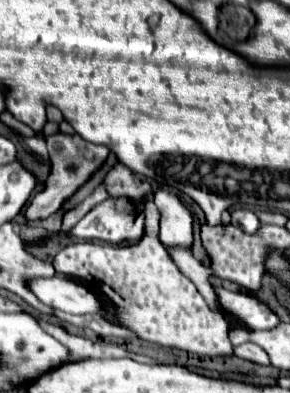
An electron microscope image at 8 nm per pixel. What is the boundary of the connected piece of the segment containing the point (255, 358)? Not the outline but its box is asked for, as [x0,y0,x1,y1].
[235,344,269,366]

